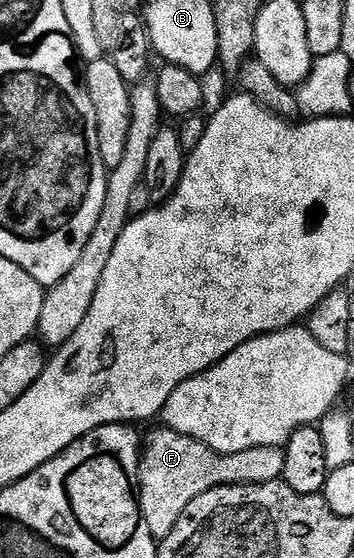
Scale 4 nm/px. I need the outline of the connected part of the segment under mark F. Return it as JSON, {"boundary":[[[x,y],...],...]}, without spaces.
{"boundary":[[[168,428],[153,430],[143,442],[141,471],[137,477],[141,515],[147,520],[154,538],[166,538],[175,528],[179,516],[195,500],[211,488],[250,486],[278,481],[285,472],[285,451],[280,446],[247,448],[247,452],[220,454],[191,436],[183,436]]]}

